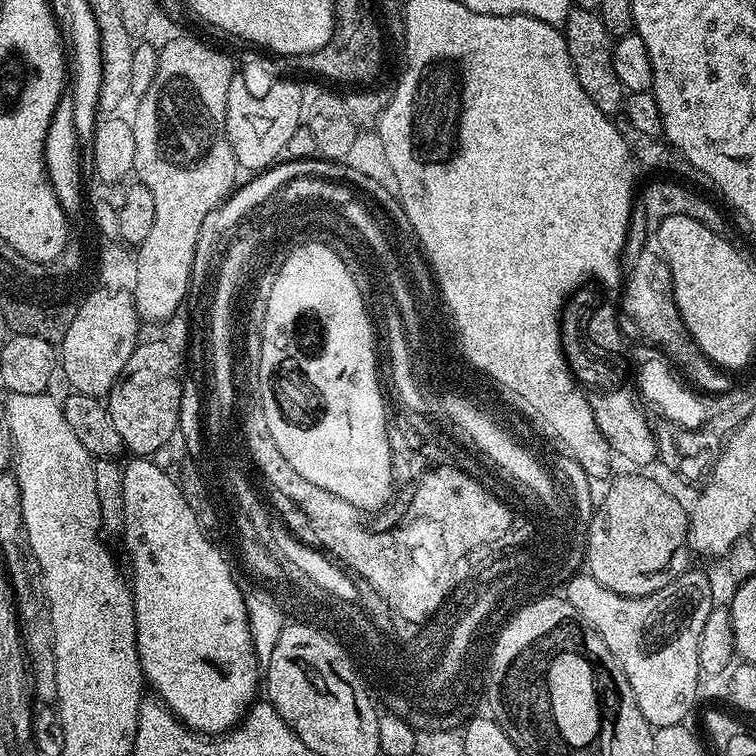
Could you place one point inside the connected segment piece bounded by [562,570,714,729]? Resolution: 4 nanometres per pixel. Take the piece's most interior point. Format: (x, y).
(654, 638)

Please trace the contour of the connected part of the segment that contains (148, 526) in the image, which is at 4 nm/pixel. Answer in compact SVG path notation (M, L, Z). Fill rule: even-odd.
M132 458L129 464L123 465L122 474L122 502L124 503L124 548L132 559L132 576L130 572L130 587L132 589L132 601L134 602L134 614L136 615L136 649L140 655L140 669L144 671L144 678L149 689L152 688L161 704L165 704L180 723L192 729L194 732L211 738L217 734L223 734L236 727L240 723L245 712L252 707L256 696L256 679L261 679L262 672L256 659L256 648L252 645L252 631L248 625L247 602L241 585L236 585L234 568L226 559L225 553L219 547L209 547L209 539L206 534L201 534L198 527L196 509L190 500L184 496L185 489L172 485L166 475L167 467L158 466L152 458Z

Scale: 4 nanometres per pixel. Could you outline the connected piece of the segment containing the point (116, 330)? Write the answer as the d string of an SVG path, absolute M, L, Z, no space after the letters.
M101 290L94 293L66 330L63 345L64 380L72 383L72 388L82 395L107 397L141 339L140 324L142 317L136 310L131 291Z

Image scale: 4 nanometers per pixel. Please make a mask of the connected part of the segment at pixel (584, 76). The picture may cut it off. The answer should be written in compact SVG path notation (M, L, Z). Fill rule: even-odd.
M573 7L563 22L562 31L572 69L578 78L578 86L586 90L586 98L590 98L590 102L594 102L598 110L602 110L607 116L615 117L623 109L626 89L622 86L622 82L618 82L618 74L614 74L612 61L614 38L608 33L606 26L602 26L599 11Z

